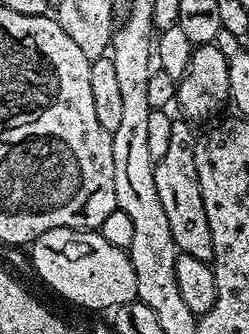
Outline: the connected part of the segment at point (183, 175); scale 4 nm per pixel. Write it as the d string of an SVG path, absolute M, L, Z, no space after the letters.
M185 120L172 121L172 136L169 145L154 163L154 179L156 180L156 196L160 196L160 204L164 204L164 216L168 216L168 228L172 228L172 240L181 253L194 256L196 260L210 262L212 252L212 232L208 228L208 216L204 212L204 200L200 196L200 184L196 176L196 156L194 155L194 139L196 137L191 123Z

